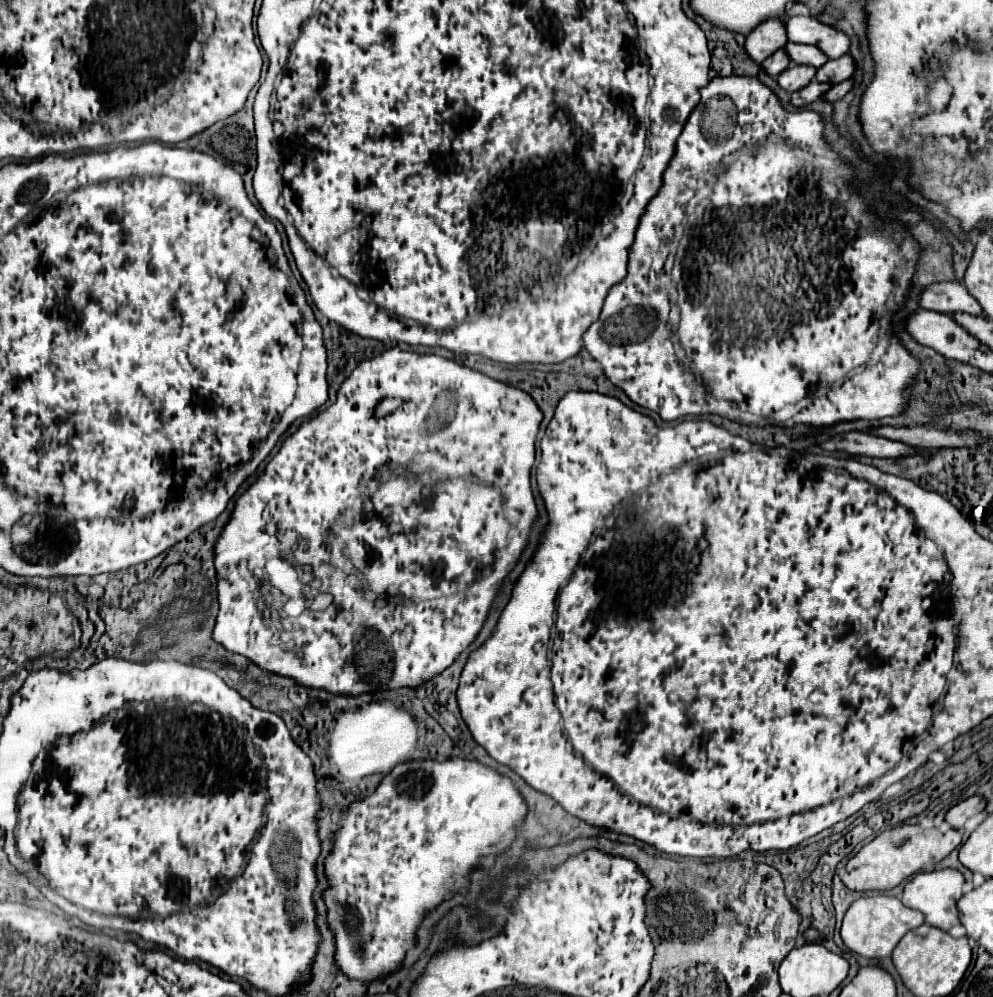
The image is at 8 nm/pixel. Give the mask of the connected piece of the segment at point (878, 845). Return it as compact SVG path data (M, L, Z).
M898 825L876 835L870 843L866 843L852 859L848 859L844 873L840 875L842 883L852 891L888 891L900 885L910 875L932 869L944 857L948 857L962 843L962 833L950 829L940 833L938 829L922 829L920 825Z

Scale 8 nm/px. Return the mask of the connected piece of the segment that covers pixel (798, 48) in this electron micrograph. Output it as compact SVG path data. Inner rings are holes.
M786 43L784 45L788 57L792 63L796 65L810 65L810 67L822 67L828 57L824 53L820 53L820 49L814 49L812 45L796 45L796 43Z

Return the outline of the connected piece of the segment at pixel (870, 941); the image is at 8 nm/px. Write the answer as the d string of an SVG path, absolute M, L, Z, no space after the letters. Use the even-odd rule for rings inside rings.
M870 895L870 897L860 897L856 899L844 919L842 919L842 927L840 927L840 935L844 945L868 959L884 959L890 957L896 943L912 929L920 927L924 923L924 915L920 911L908 909L902 905L900 899L890 897L890 895Z

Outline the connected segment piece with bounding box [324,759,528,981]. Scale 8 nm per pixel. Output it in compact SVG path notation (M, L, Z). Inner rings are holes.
M450 759L450 761L408 761L402 763L398 767L394 767L394 771L390 775L384 777L384 781L378 785L376 793L352 803L336 837L334 837L334 851L332 855L326 859L326 873L330 877L332 887L326 889L324 899L328 905L328 923L334 929L336 935L336 965L352 979L358 981L372 981L376 977L386 975L388 971L396 971L402 965L402 959L406 955L406 951L414 945L414 931L421 924L426 913L437 907L447 894L454 891L461 891L466 896L466 889L469 884L468 865L470 869L476 865L484 865L490 867L496 859L498 853L502 853L516 835L516 825L522 823L522 819L526 817L526 803L520 795L520 791L512 785L512 781L500 773L496 773L494 769L488 769L486 765L482 765L480 761L468 761L468 759Z

